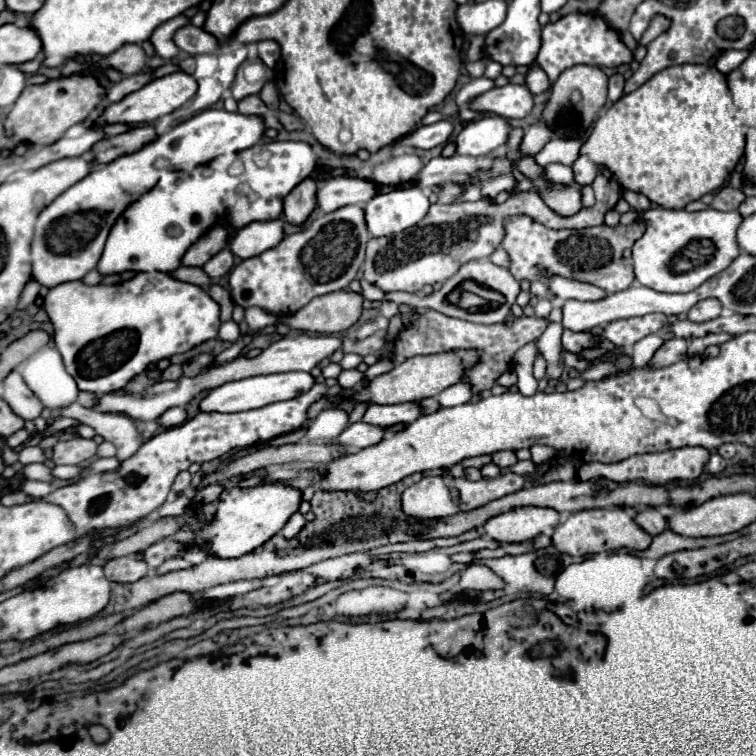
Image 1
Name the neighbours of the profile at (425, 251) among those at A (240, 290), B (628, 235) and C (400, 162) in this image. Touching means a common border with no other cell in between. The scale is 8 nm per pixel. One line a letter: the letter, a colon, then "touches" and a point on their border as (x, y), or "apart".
A: touches (364, 255)
B: touches (535, 221)
C: apart

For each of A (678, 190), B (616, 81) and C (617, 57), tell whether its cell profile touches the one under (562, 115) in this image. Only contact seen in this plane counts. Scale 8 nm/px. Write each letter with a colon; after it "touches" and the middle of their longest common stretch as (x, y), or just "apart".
A: touches (597, 116)
B: touches (607, 87)
C: touches (577, 65)

